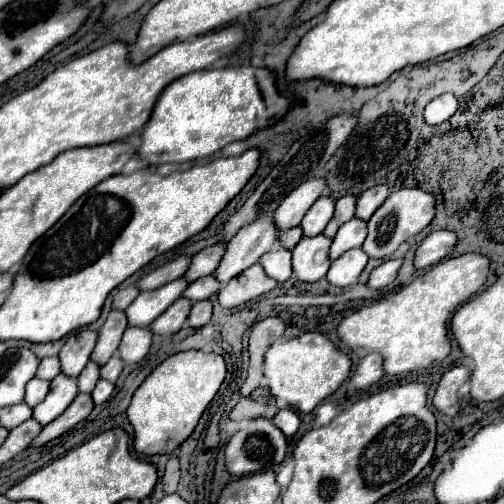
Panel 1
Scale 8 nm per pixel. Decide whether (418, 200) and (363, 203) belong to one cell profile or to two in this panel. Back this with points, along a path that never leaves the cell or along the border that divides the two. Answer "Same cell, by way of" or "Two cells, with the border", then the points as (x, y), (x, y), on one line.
Two cells, with the border (368, 222), (371, 215), (383, 205), (392, 192)

